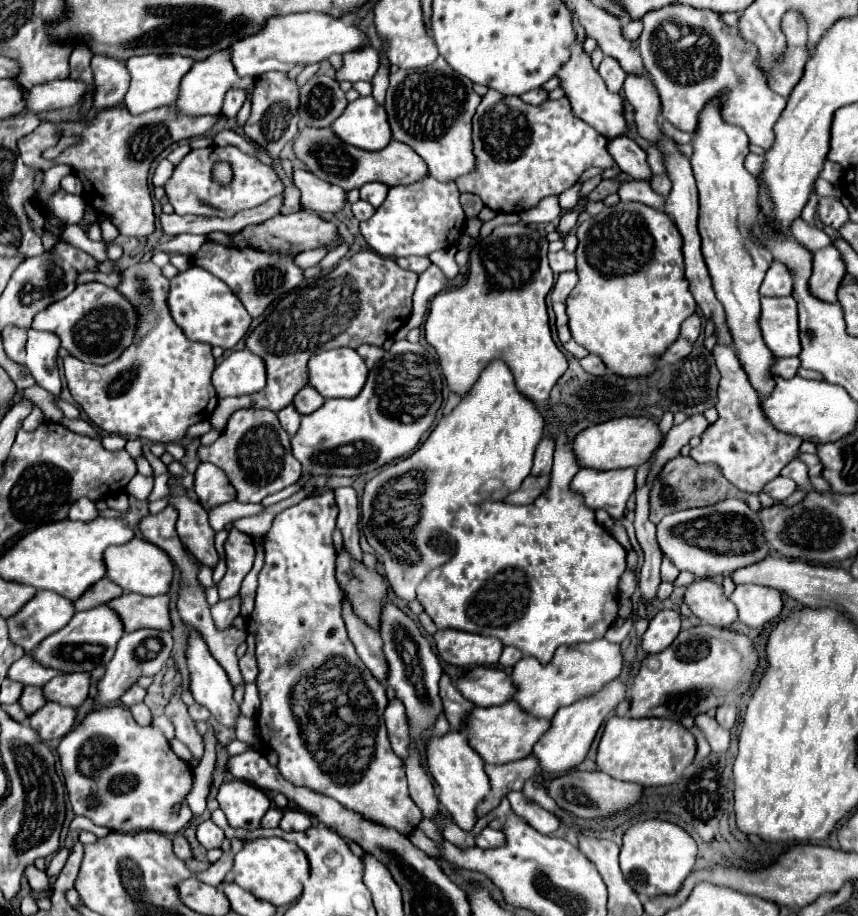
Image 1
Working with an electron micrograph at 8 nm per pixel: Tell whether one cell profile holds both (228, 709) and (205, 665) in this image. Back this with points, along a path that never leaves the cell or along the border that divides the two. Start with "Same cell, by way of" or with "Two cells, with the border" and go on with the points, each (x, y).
Same cell, by way of (214, 689)

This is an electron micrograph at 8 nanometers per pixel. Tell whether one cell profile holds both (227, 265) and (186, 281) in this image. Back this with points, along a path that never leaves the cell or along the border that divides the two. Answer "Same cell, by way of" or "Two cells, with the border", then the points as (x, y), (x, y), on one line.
Two cells, with the border (193, 265), (204, 268), (210, 274), (225, 282), (230, 287), (230, 290), (240, 299), (240, 302), (253, 319)

